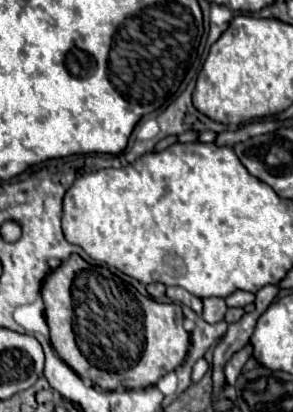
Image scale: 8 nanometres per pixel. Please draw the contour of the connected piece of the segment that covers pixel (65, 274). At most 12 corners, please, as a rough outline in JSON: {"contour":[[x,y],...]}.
{"contour":[[73,253],[45,277],[53,349],[103,389],[185,359],[177,303]]}

